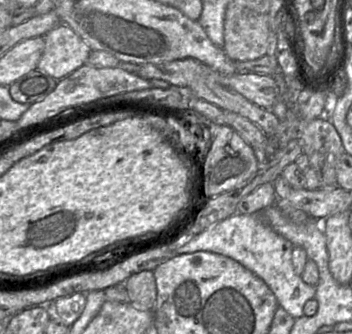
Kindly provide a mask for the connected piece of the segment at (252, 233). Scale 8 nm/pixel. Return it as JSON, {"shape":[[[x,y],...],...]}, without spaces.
{"shape":[[[260,211],[252,214],[235,213],[200,234],[192,237],[176,251],[176,256],[196,251],[209,251],[232,258],[261,278],[274,293],[280,307],[293,318],[304,315],[307,300],[315,298],[316,287],[306,284],[294,272],[292,251],[294,245],[261,220]]]}

